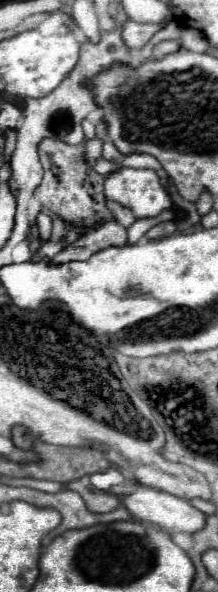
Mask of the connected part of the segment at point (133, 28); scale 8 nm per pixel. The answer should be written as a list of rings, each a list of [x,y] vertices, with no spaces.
[[[127,21],[125,23],[125,29],[123,29],[123,39],[125,43],[131,47],[131,49],[137,49],[137,47],[143,47],[149,37],[159,29],[163,27],[161,25],[149,25],[149,23],[135,23],[135,21]]]

